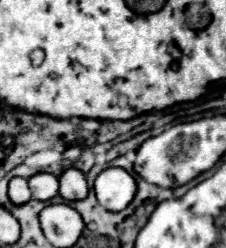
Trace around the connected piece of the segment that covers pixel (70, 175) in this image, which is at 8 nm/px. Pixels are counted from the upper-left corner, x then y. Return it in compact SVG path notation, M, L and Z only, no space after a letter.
M70 168L68 172L64 172L60 178L58 178L58 184L60 184L60 196L68 202L74 202L74 200L82 200L86 198L88 194L88 184L86 184L86 178L82 172L76 172L76 168Z

